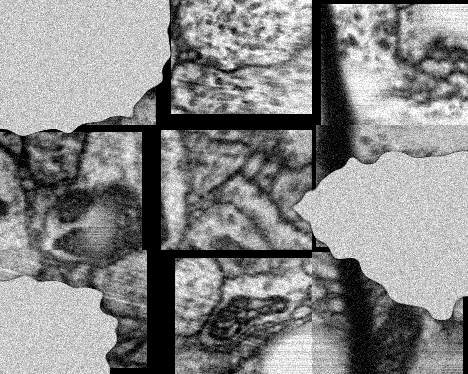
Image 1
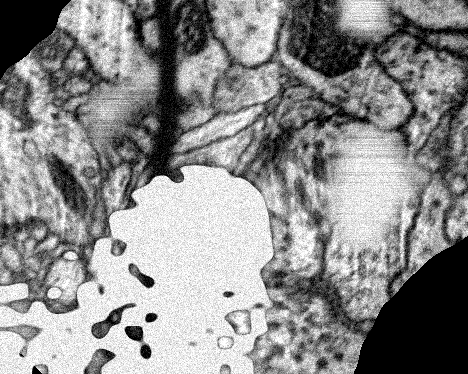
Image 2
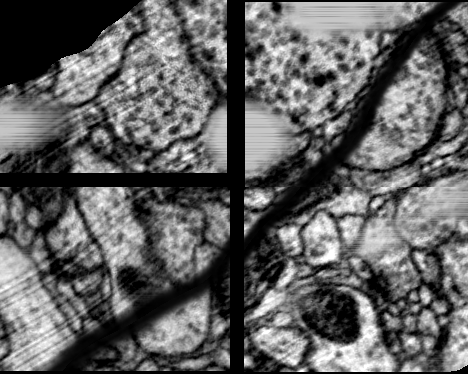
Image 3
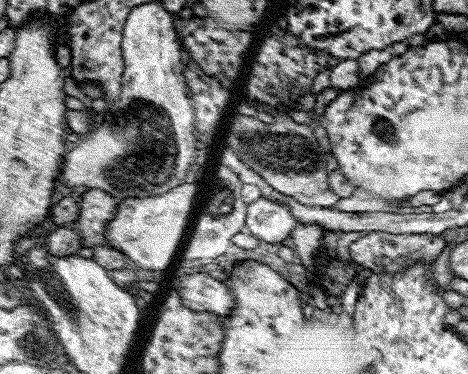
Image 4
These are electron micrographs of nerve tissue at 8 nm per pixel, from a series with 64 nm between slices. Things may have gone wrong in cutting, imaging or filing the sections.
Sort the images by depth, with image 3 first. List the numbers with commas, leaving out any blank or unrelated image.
3, 4, 2, 1

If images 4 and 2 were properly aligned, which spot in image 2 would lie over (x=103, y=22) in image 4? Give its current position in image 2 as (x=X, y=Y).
(x=433, y=88)

